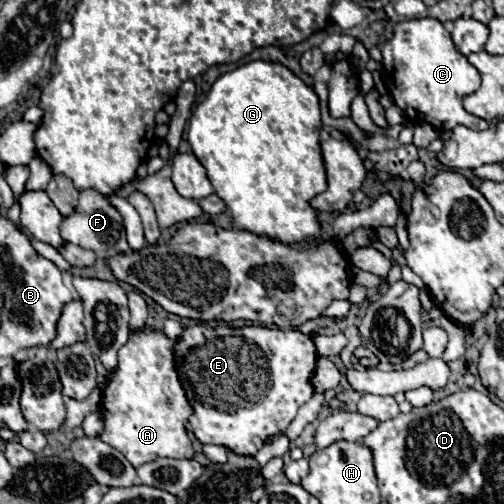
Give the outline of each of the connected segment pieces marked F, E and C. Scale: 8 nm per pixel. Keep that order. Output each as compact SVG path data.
M85 190L79 194L77 210L69 218L63 218L61 236L65 242L73 242L73 244L77 244L85 250L93 250L97 254L117 254L117 252L129 250L129 244L125 240L123 220L119 216L119 212L111 206L107 196L101 196L95 190Z
M193 326L185 328L183 336L177 340L177 370L195 412L189 422L195 438L201 444L221 444L235 454L255 456L255 452L271 436L285 432L287 424L295 418L299 406L303 406L313 396L315 390L311 384L311 376L315 372L317 348L311 336L305 336L299 330L275 330L273 338L269 340L291 340L293 358L285 364L285 370L277 370L277 378L275 372L271 372L271 364L267 364L265 354L261 352L261 326Z
M435 18L405 20L395 26L395 34L381 46L385 86L393 102L405 112L405 118L413 124L427 122L437 130L453 130L455 126L489 128L483 118L469 114L463 108L463 98L473 94L479 84L479 72L469 60L455 48L451 34Z

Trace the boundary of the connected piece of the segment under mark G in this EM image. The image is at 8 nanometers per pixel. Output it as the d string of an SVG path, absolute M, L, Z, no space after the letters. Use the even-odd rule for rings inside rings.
M253 60L249 64L243 64L231 72L221 74L207 98L193 110L191 122L189 122L189 132L187 132L187 140L191 144L191 152L197 156L197 160L203 164L203 168L207 170L207 178L213 184L215 192L219 198L225 200L227 210L231 212L235 226L241 230L249 230L253 234L259 236L269 236L269 238L277 238L285 244L291 242L301 242L307 238L313 238L319 232L319 222L317 222L317 212L309 206L309 200L321 192L325 192L325 166L323 166L323 158L321 158L321 148L319 148L319 130L321 130L321 116L319 116L319 98L315 94L315 90L311 86L307 86L301 78L297 78L289 68L285 68L279 62L265 62L265 60Z

